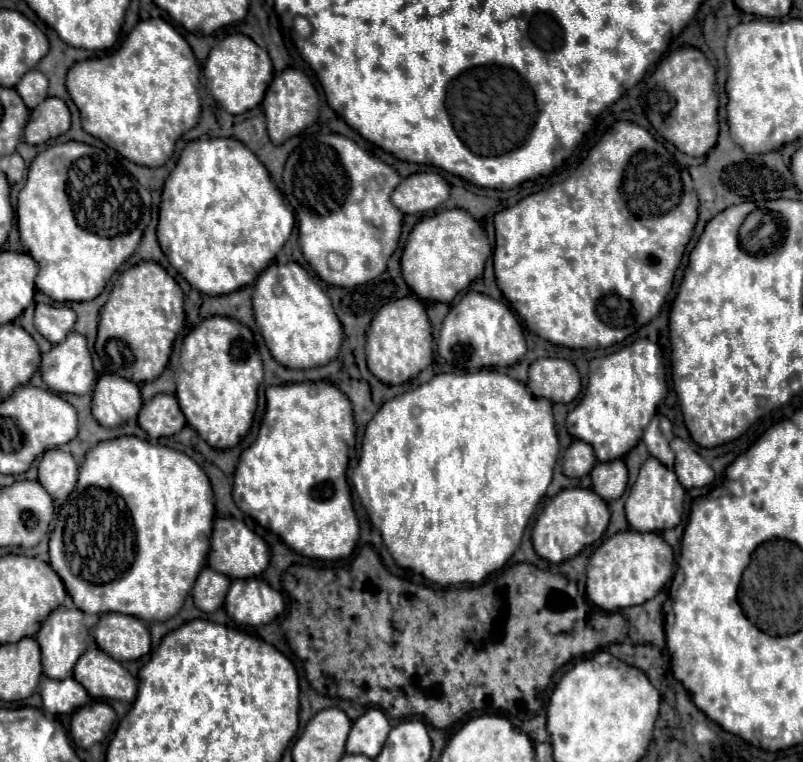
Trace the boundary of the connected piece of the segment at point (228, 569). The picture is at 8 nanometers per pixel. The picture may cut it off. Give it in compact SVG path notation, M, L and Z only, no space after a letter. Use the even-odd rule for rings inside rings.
M218 517L214 521L214 533L210 540L208 565L214 571L220 571L232 579L260 577L264 573L266 565L269 565L268 545L262 537L258 537L254 531L250 531L244 521L238 521L234 517Z

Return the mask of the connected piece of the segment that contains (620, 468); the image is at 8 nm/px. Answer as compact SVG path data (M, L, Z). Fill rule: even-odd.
M614 459L612 463L596 463L590 477L592 477L592 489L604 501L614 501L626 489L628 471L622 459Z

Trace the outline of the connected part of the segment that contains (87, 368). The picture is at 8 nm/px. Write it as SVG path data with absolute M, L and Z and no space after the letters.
M72 331L64 343L52 345L52 349L42 355L40 375L56 393L90 395L96 383L96 373L86 337Z

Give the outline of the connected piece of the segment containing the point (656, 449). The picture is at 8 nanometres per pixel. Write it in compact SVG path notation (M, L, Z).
M656 414L650 425L644 429L642 441L646 443L650 455L660 459L666 467L674 466L674 455L670 448L670 442L674 438L673 426L670 420L662 414Z

